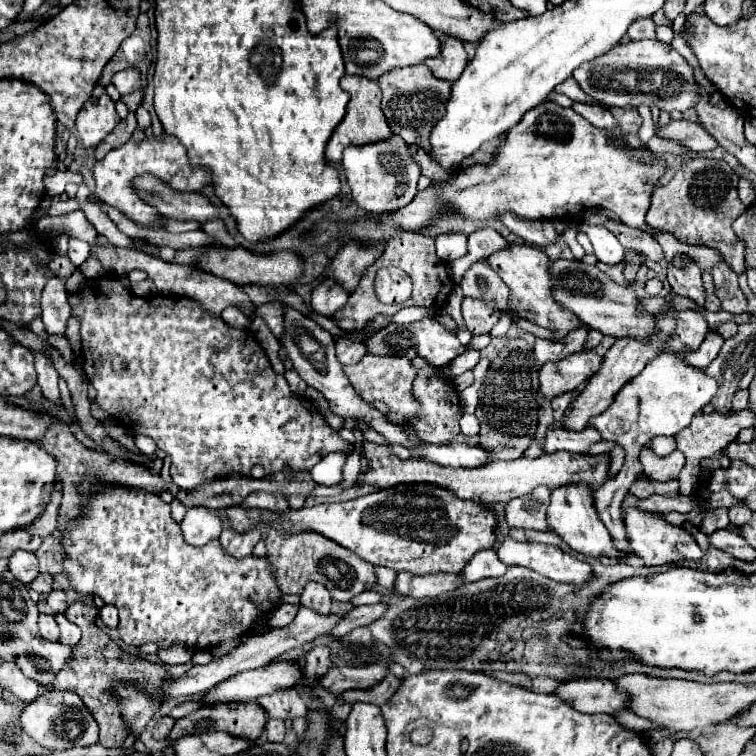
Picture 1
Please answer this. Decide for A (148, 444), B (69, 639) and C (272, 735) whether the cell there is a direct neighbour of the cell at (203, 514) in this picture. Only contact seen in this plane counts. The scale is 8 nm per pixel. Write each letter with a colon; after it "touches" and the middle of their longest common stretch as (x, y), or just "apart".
A: apart
B: apart
C: apart

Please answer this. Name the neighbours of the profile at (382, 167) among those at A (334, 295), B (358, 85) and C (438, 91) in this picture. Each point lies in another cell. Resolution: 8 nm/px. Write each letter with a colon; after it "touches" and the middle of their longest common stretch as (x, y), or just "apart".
A: apart
B: touches (363, 144)
C: touches (402, 138)

